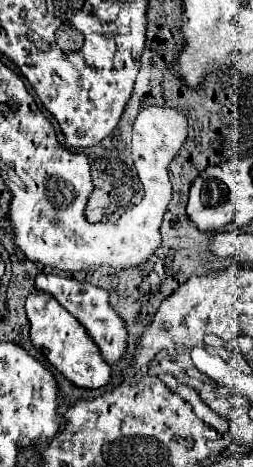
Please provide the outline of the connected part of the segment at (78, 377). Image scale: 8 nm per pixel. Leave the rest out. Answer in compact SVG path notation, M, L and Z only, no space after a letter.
M31 293L25 303L27 317L31 323L31 343L37 351L41 351L47 361L63 373L73 385L85 389L99 389L111 381L111 369L103 361L99 349L87 337L87 331L71 317L59 303L55 303L47 293Z

